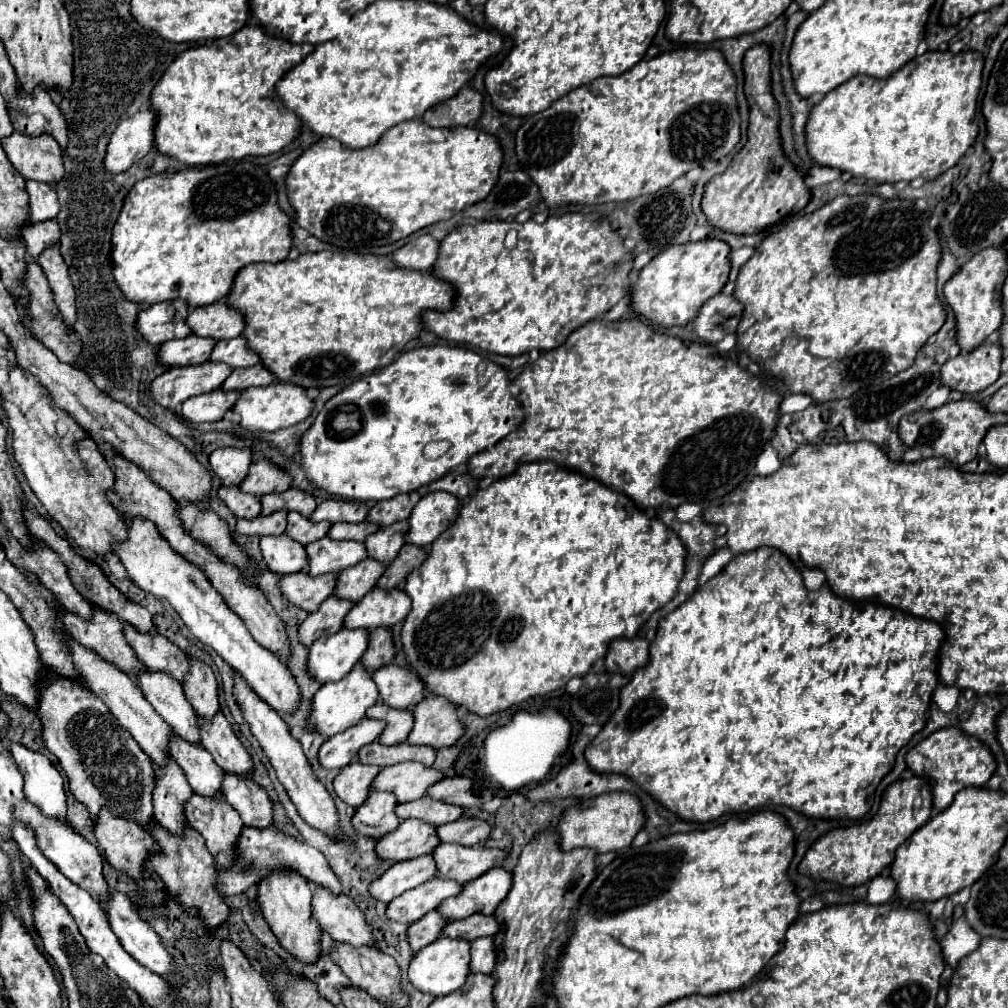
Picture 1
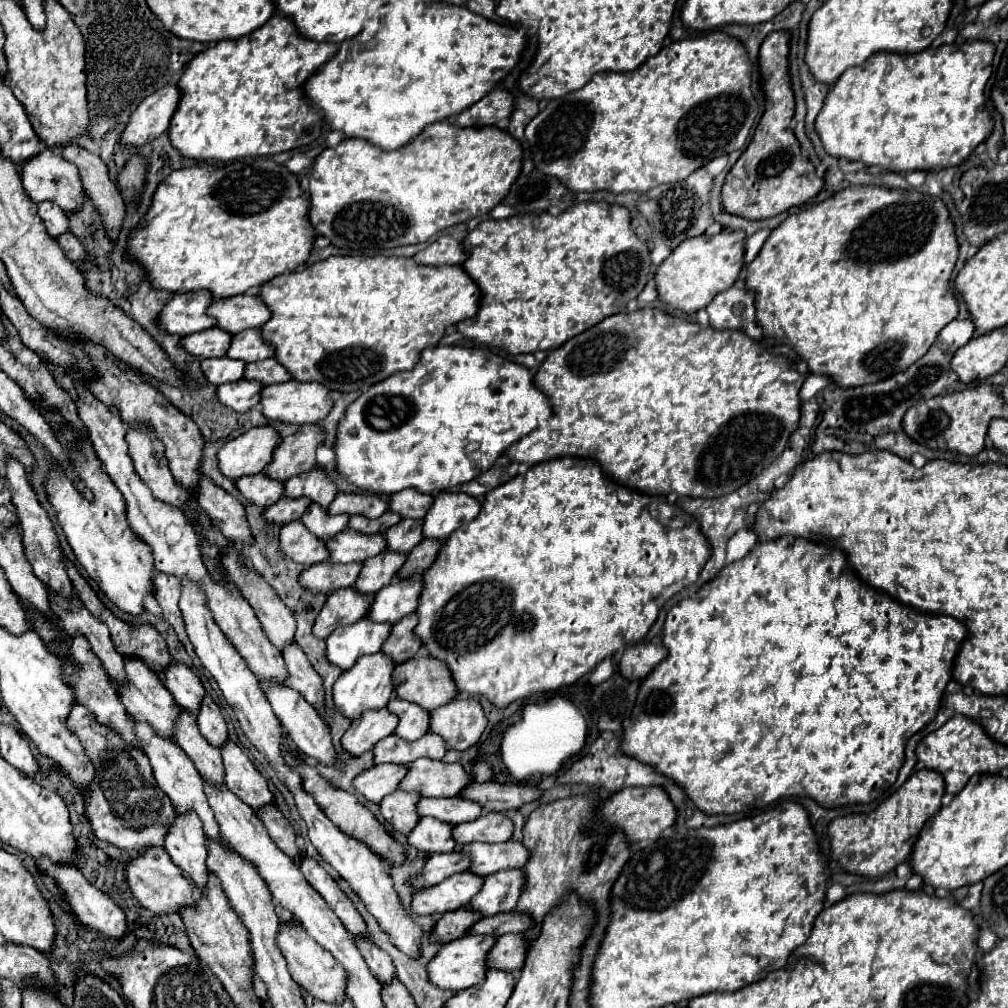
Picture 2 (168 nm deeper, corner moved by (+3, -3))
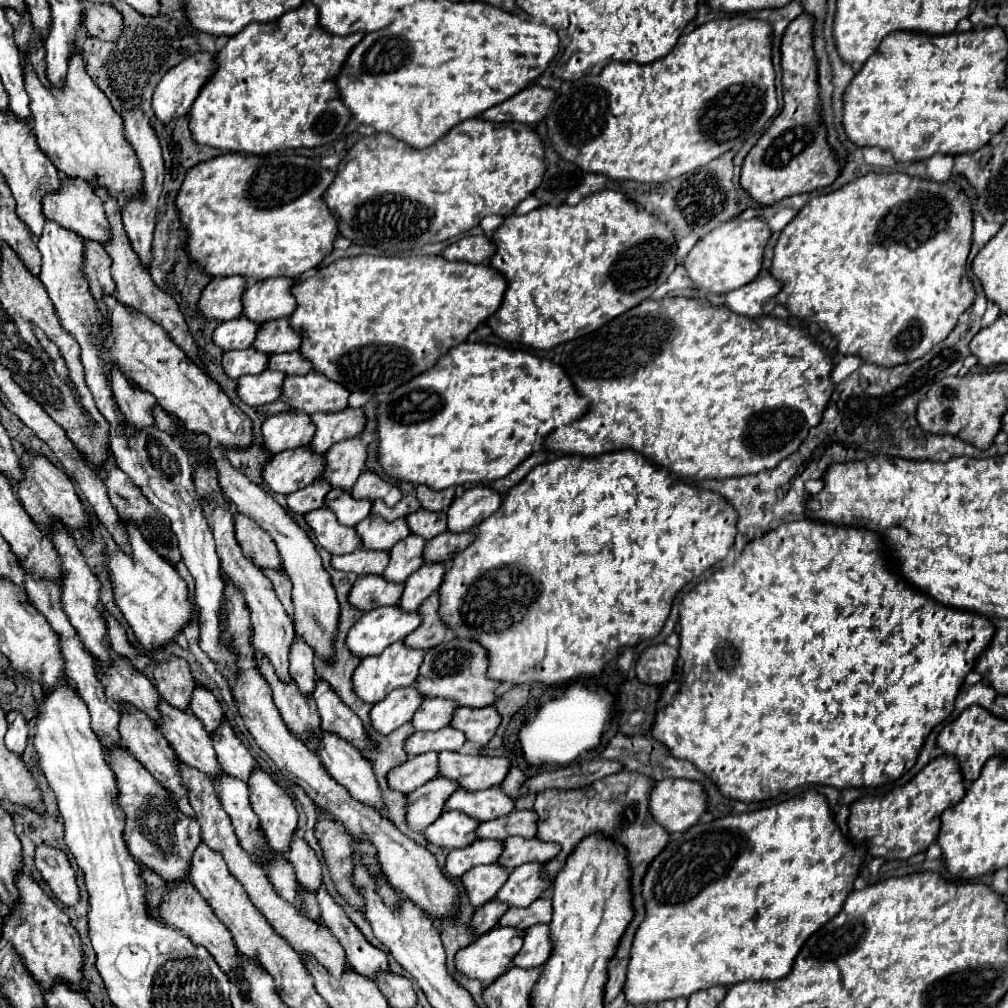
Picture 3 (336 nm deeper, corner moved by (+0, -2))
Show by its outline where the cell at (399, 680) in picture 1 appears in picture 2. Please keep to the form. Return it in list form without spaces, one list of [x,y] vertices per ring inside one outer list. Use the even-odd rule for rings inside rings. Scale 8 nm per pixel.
[[[418,655],[398,665],[394,681],[400,699],[416,703],[428,711],[448,705],[458,695],[448,665],[428,655]]]

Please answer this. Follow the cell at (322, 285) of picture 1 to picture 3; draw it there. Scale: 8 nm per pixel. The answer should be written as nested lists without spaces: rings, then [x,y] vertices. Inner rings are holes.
[[[363,254],[339,258],[319,268],[315,276],[293,284],[291,292],[297,308],[289,316],[289,324],[303,336],[299,352],[313,364],[315,372],[339,382],[349,392],[359,390],[381,396],[431,368],[451,346],[465,342],[467,336],[499,308],[505,288],[503,276],[487,264],[449,262],[443,256],[395,258]]]

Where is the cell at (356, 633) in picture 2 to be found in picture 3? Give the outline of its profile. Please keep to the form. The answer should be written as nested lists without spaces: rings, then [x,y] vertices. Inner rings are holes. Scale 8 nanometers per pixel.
[[[397,606],[375,608],[363,614],[347,632],[345,646],[357,658],[377,656],[393,642],[403,640],[419,626],[417,612],[403,612]]]

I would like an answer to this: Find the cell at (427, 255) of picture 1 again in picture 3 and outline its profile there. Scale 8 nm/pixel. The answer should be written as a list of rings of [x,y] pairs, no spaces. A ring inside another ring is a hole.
[[[465,236],[465,238],[449,244],[441,256],[445,256],[447,260],[485,264],[493,252],[495,252],[495,248],[487,236]]]

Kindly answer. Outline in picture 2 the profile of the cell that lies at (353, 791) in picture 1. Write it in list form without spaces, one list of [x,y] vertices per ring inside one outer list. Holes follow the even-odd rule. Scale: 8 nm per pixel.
[[[374,765],[372,769],[360,773],[356,777],[354,787],[362,793],[368,801],[380,803],[386,795],[394,793],[400,781],[406,777],[408,765]]]

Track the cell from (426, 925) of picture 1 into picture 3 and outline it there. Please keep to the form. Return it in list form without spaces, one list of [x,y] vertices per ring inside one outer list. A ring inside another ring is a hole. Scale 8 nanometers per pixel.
[[[491,900],[487,904],[483,904],[481,908],[475,910],[475,914],[471,916],[471,928],[475,934],[485,934],[491,928],[497,926],[499,918],[507,912],[507,904],[501,904],[497,900]]]

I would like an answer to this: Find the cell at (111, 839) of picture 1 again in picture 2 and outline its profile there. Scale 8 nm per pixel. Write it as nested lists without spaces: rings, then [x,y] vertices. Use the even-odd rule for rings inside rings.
[[[158,847],[146,849],[142,855],[128,861],[124,867],[132,895],[144,909],[148,909],[154,915],[172,915],[172,913],[180,915],[186,907],[194,907],[198,901],[196,887],[184,877],[184,873],[180,873],[180,869],[176,869],[176,865],[172,865],[164,849]]]

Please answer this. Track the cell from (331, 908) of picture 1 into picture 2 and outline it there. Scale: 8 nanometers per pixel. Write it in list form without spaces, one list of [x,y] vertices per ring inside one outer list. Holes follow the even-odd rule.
[[[370,939],[368,941],[356,941],[356,945],[358,945],[364,961],[368,963],[370,973],[380,981],[380,985],[388,985],[396,977],[396,967],[394,967],[392,959],[388,957],[388,953],[378,949]]]

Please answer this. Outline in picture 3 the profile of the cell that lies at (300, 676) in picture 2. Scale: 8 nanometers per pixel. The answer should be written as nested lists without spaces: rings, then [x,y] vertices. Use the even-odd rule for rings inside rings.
[[[317,680],[315,690],[313,690],[313,698],[319,708],[321,726],[325,730],[341,736],[343,740],[351,742],[359,750],[365,750],[369,746],[361,720],[353,714],[353,710],[347,704],[343,704],[339,700],[339,696],[329,686],[329,682]]]

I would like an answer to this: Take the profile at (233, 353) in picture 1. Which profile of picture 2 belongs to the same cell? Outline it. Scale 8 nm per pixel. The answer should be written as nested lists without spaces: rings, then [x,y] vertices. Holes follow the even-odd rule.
[[[246,329],[244,333],[238,333],[232,339],[232,345],[228,349],[228,357],[252,363],[252,361],[274,357],[274,347],[264,341],[260,329]]]

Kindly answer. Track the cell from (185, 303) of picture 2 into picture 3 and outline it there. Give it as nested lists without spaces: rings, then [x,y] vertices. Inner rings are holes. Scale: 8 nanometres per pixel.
[[[241,276],[215,278],[203,288],[197,308],[207,320],[225,322],[237,318],[241,316],[243,288],[245,288],[245,280]]]

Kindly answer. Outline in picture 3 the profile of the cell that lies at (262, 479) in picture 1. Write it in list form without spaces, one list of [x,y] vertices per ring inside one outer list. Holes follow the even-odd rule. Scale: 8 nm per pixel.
[[[345,408],[333,414],[313,414],[311,422],[315,424],[315,436],[307,448],[325,454],[333,444],[357,436],[365,426],[365,416],[359,408]]]

